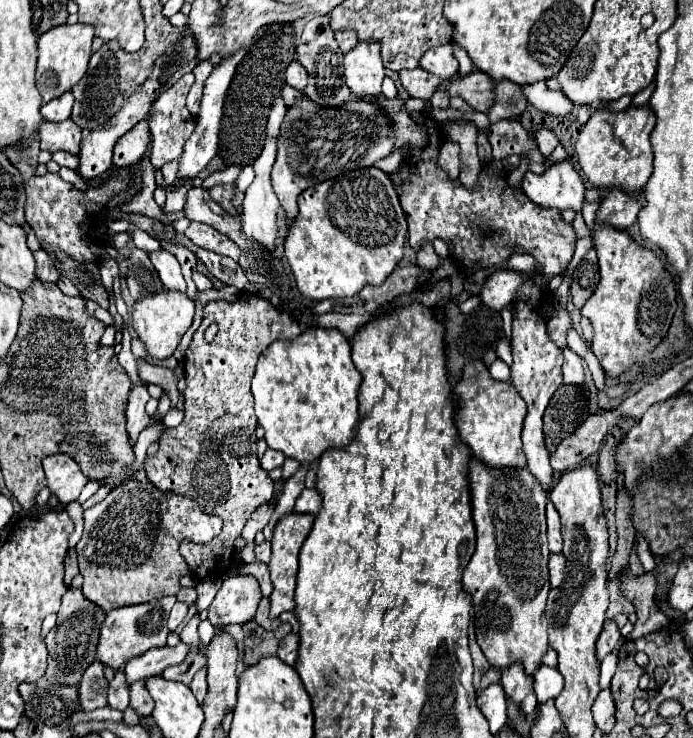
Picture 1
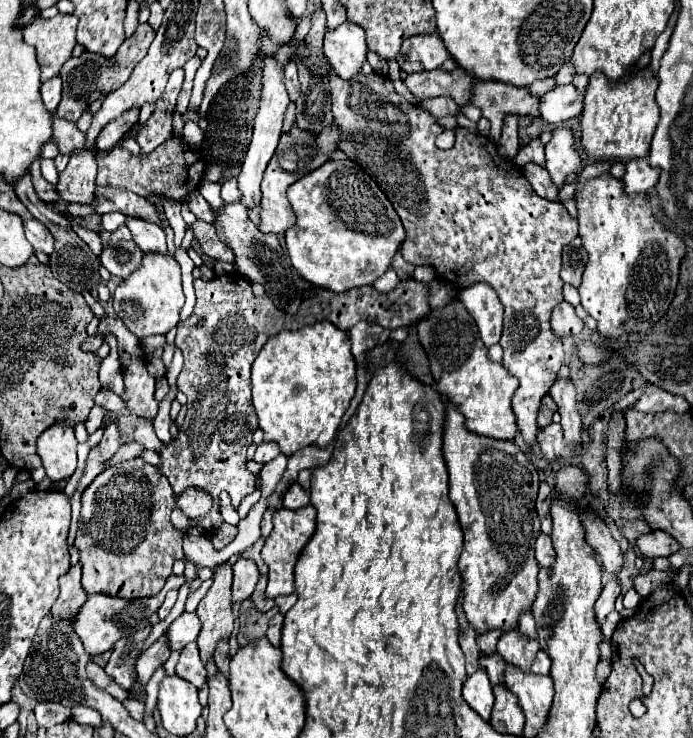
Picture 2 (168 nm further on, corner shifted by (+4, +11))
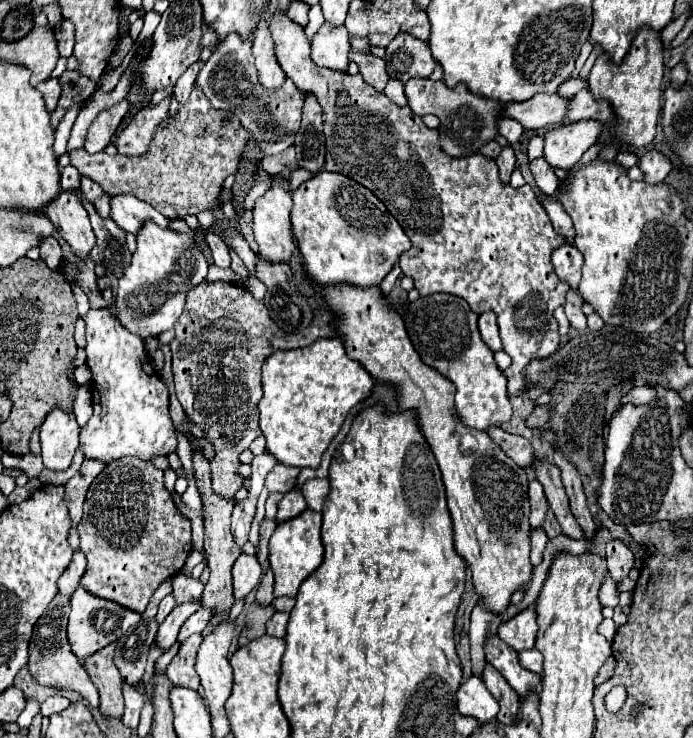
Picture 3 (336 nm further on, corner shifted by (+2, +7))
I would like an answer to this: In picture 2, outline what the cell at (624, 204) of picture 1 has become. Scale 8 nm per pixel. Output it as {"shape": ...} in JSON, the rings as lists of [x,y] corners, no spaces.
{"shape":[[[636,158],[626,162],[626,174],[622,178],[626,194],[646,194],[658,180],[658,168],[650,168],[648,158]]]}

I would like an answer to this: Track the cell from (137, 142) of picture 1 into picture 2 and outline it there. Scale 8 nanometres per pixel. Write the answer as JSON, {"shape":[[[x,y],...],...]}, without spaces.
{"shape":[[[132,108],[132,110],[126,112],[124,116],[118,116],[116,120],[112,120],[112,122],[100,132],[100,136],[98,136],[98,140],[96,140],[98,150],[102,150],[102,152],[112,150],[112,148],[136,126],[138,114],[140,114],[140,108]]]}

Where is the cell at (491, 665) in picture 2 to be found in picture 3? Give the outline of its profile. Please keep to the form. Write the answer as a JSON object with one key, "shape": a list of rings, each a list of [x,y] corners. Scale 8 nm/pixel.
{"shape":[[[476,604],[474,610],[472,610],[472,616],[470,616],[470,654],[472,654],[472,672],[476,676],[482,674],[484,670],[484,664],[486,664],[486,658],[484,658],[484,640],[488,634],[494,634],[500,626],[502,618],[500,614],[494,614],[494,612],[488,612],[484,608],[484,604]]]}

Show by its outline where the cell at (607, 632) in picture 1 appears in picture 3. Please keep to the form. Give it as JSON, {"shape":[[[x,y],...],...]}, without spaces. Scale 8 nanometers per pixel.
{"shape":[[[608,540],[606,560],[608,560],[608,570],[614,578],[614,582],[628,578],[628,572],[634,566],[634,554],[624,546],[622,540]]]}

